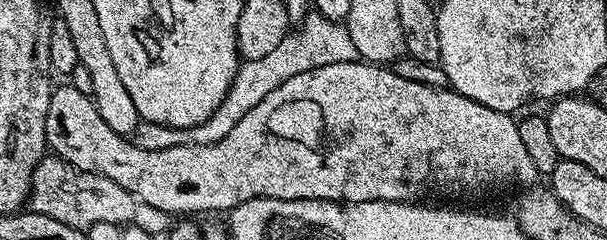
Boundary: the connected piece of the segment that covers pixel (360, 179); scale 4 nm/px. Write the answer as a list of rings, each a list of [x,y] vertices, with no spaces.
[[[353,60],[352,62],[332,62],[332,66],[320,66],[311,72],[296,74],[296,78],[288,78],[284,86],[276,86],[260,106],[252,106],[236,127],[229,134],[224,134],[220,142],[211,144],[181,144],[168,146],[168,150],[140,150],[133,139],[116,134],[104,118],[100,118],[97,106],[89,95],[79,92],[71,86],[55,87],[50,93],[50,109],[46,119],[46,142],[49,151],[59,160],[68,162],[73,168],[81,172],[91,172],[112,178],[116,186],[124,186],[124,190],[131,192],[137,200],[144,201],[148,206],[156,206],[156,210],[164,210],[171,214],[198,214],[194,212],[222,212],[229,213],[230,209],[240,206],[256,198],[276,198],[277,200],[332,200],[344,204],[356,202],[376,202],[377,200],[400,200],[414,202],[418,196],[426,196],[435,192],[438,196],[458,196],[461,192],[482,192],[485,188],[494,188],[497,184],[522,184],[530,186],[535,183],[536,173],[532,166],[532,158],[524,150],[518,130],[518,120],[511,113],[497,112],[488,106],[480,106],[480,102],[472,102],[472,98],[464,98],[446,86],[421,84],[412,82],[408,78],[400,78],[393,67],[380,64],[367,64]]]

